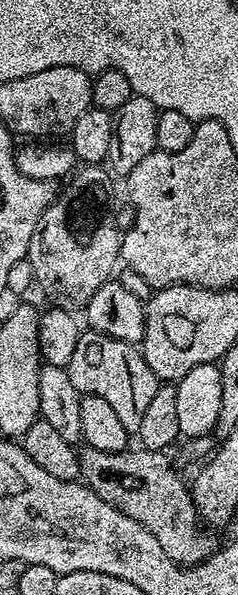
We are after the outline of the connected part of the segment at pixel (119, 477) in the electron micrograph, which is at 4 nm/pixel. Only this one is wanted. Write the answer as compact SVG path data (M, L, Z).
M83 445L78 452L81 481L92 489L101 501L107 502L114 509L120 510L126 517L149 528L150 533L156 538L164 550L164 554L170 560L186 566L201 563L208 554L208 547L206 548L205 540L196 535L198 515L194 506L193 493L187 481L185 484L172 468L169 455L166 452L148 451L141 446L133 448L128 448L125 452L110 452Z

